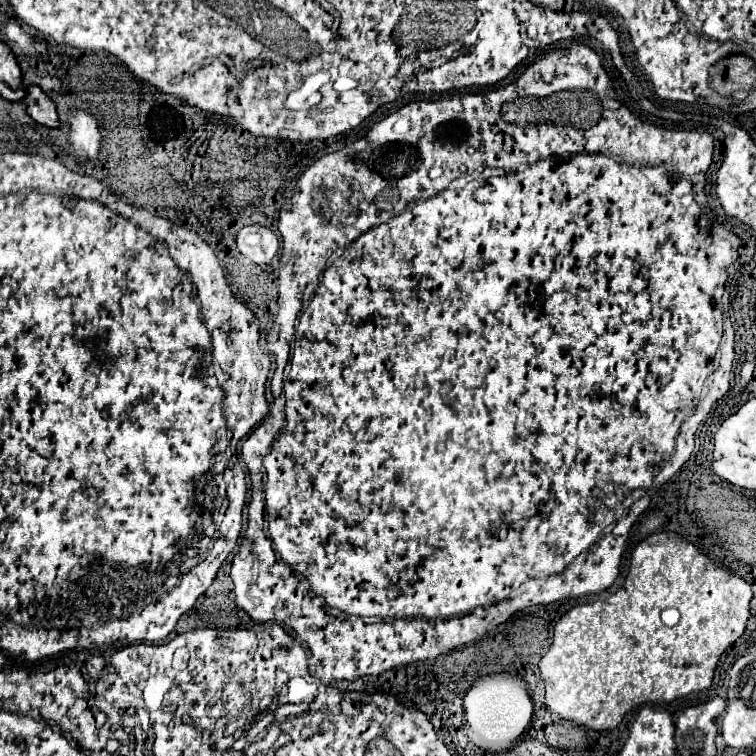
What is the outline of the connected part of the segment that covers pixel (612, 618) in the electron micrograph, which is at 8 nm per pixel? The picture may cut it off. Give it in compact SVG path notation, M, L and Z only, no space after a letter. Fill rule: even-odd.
M664 531L662 533L652 533L642 543L636 545L636 549L632 553L632 563L630 563L628 577L626 577L624 587L620 591L616 591L606 601L578 605L578 607L570 609L566 615L562 615L560 621L556 623L554 643L548 649L548 653L540 659L540 673L542 673L542 681L546 683L546 703L548 703L548 707L556 715L560 715L562 719L574 721L574 723L584 725L588 729L604 731L604 729L614 729L622 721L622 717L628 711L632 711L634 707L638 707L638 705L644 705L644 703L670 703L670 701L674 701L678 697L686 697L688 693L698 693L698 691L710 687L718 659L722 657L722 653L746 629L746 623L748 623L748 617L750 617L750 607L748 607L750 605L750 599L752 599L750 585L742 577L730 575L726 569L714 565L704 553L698 551L696 545L688 543L686 539L682 539L676 533L664 533Z

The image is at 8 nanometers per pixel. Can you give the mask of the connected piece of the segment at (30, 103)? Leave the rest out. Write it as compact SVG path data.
M26 85L24 105L26 105L26 113L36 123L46 125L46 127L58 127L56 105L52 103L52 99L38 85Z

